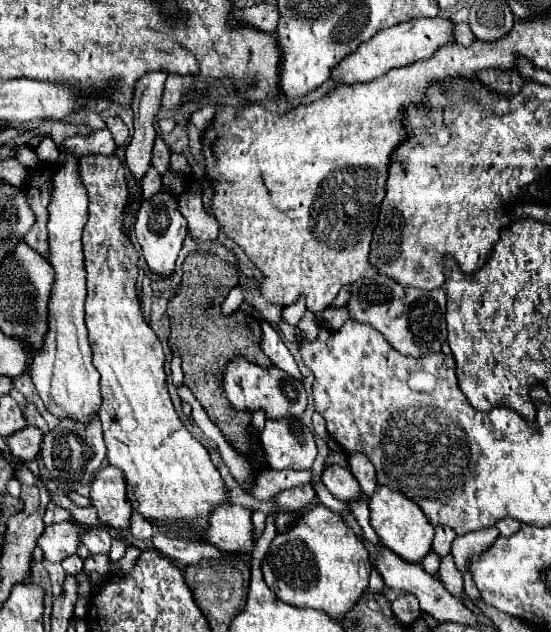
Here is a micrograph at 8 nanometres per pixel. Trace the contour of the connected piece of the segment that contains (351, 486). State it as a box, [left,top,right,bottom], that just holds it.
[321,465,363,501]

